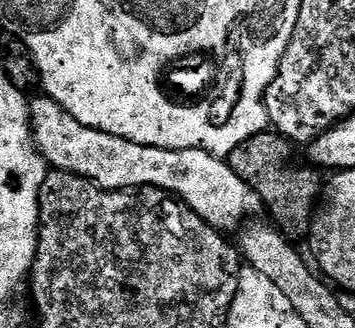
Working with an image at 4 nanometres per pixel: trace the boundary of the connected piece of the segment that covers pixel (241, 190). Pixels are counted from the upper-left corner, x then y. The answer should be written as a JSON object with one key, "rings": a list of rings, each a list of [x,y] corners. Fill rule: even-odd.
{"rings":[[[39,95],[39,100],[31,99],[30,131],[34,133],[34,144],[43,160],[51,169],[60,172],[75,172],[83,176],[91,184],[111,190],[154,190],[170,192],[171,197],[186,204],[201,220],[207,220],[210,225],[219,230],[237,229],[245,216],[254,216],[263,211],[258,195],[253,192],[240,177],[231,170],[229,163],[221,156],[214,156],[199,148],[188,150],[158,149],[152,146],[137,145],[136,142],[125,140],[112,134],[104,134],[95,128],[84,126],[84,122],[76,122],[64,106],[60,106],[52,97]]]}

